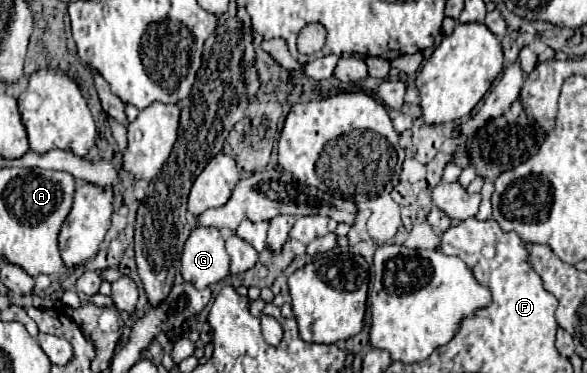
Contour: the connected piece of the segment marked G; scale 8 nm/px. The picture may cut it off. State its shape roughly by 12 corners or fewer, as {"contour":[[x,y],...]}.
{"contour":[[197,226],[181,254],[181,276],[207,288],[229,274],[217,228]]}

